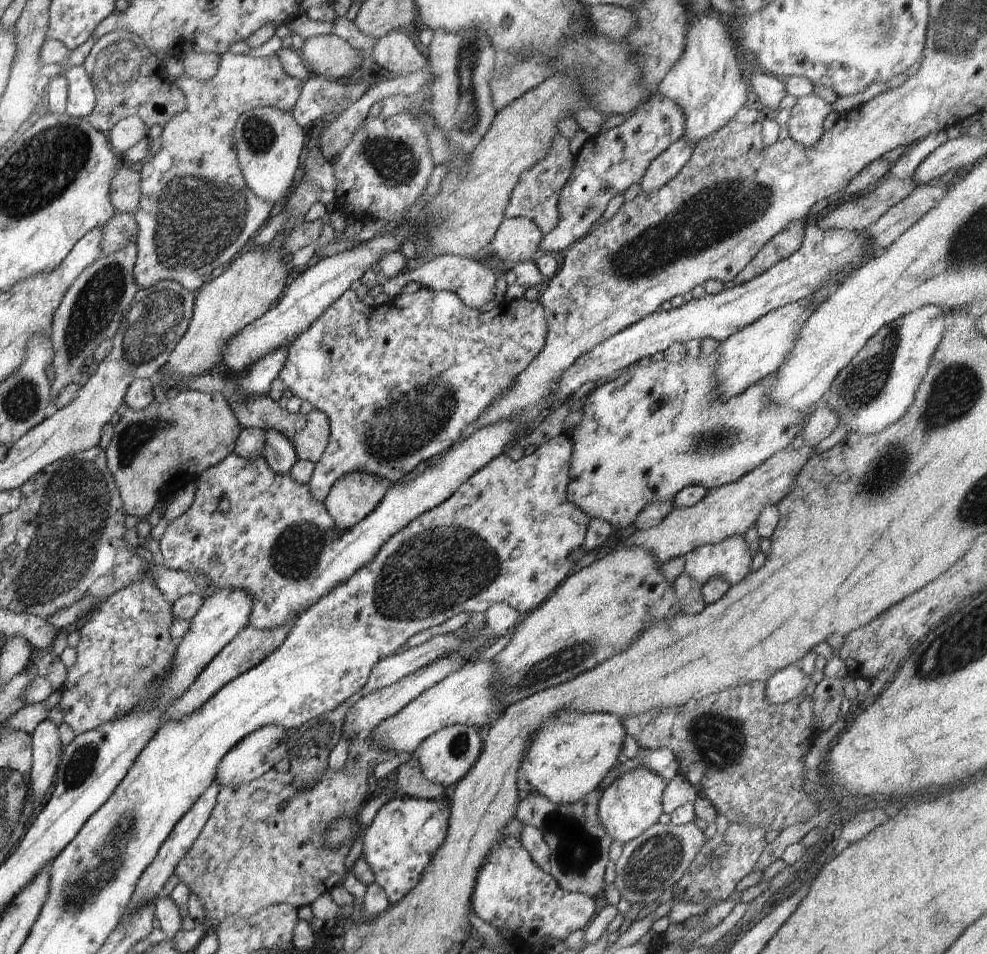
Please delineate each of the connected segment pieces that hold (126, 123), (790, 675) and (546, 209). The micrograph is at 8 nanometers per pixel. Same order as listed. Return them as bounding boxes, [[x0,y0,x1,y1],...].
[[108,116,148,154],[765,664,810,705],[505,135,576,235]]

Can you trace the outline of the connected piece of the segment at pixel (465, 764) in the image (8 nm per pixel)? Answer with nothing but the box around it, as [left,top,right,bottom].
[410,725,483,787]

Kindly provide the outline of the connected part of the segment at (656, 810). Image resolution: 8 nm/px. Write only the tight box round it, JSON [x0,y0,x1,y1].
[597,765,667,845]

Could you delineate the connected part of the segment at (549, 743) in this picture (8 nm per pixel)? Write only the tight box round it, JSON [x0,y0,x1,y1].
[520,709,627,804]

